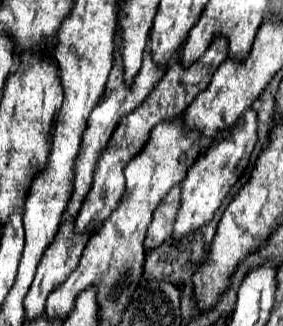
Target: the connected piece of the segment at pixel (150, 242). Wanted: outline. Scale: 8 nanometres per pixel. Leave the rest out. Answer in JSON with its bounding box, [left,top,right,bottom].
[145,186,181,248]

